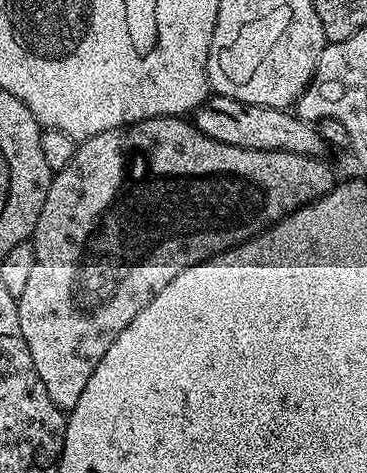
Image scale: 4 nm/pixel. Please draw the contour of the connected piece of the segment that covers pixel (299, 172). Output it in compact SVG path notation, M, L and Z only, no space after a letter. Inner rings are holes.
M183 116L169 118L146 118L144 122L135 122L132 126L118 126L109 132L101 132L92 138L82 139L76 145L73 160L65 164L65 168L54 171L49 192L45 196L45 205L41 207L41 216L37 216L37 228L29 241L35 250L33 268L29 272L29 281L25 283L25 292L19 297L19 319L21 320L21 336L25 344L29 344L29 356L33 356L33 368L37 368L37 376L41 376L41 384L45 384L45 392L49 392L49 400L57 404L57 408L70 412L81 400L81 392L85 392L85 384L89 384L89 376L93 376L93 368L101 364L101 356L109 352L109 344L137 320L137 312L141 312L155 299L157 292L165 288L165 284L173 284L185 268L193 264L207 262L232 250L233 247L248 238L272 227L295 210L323 198L337 185L337 177L323 163L322 157L310 158L297 156L293 152L277 152L276 150L250 150L237 148L233 144L221 144L221 140L213 140L205 136L195 127L194 121Z

